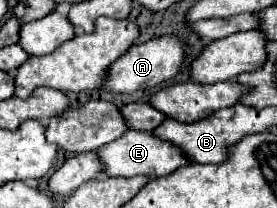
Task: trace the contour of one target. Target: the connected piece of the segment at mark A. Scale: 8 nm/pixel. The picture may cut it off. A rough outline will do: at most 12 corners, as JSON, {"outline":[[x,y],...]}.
{"outline":[[174,36],[132,46],[100,90],[130,94],[172,78],[184,60]]}

